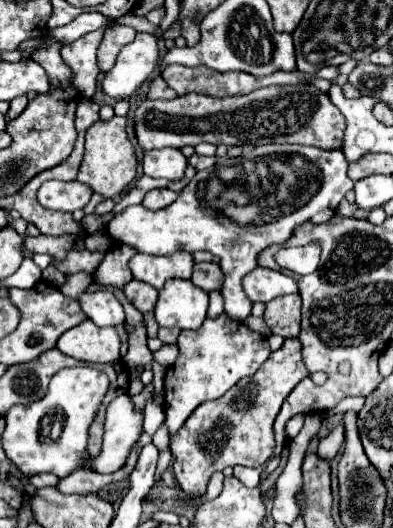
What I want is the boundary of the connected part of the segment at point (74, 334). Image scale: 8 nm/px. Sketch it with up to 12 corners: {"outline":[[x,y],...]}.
{"outline":[[92,320],[64,332],[60,352],[82,362],[116,362],[118,332]]}

